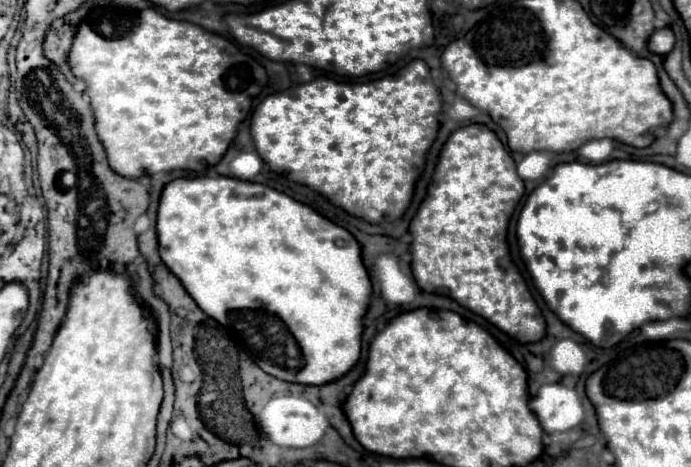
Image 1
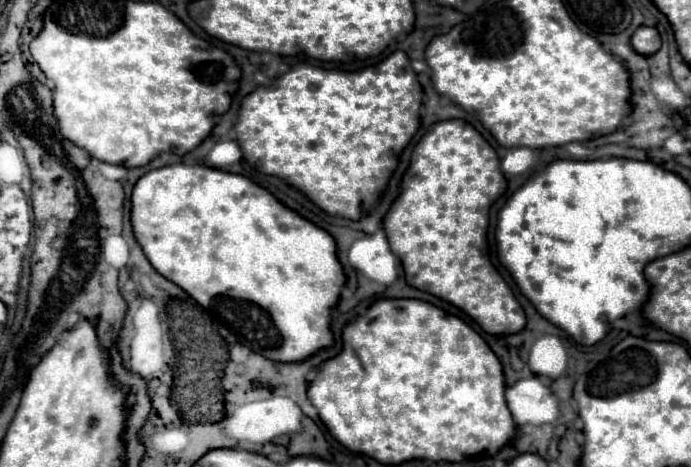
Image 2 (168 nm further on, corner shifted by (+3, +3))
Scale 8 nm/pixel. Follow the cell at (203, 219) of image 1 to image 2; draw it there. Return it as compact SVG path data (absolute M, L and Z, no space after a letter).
M170 164L170 166L162 166L162 168L146 172L134 184L130 204L132 204L130 220L132 220L134 238L140 244L140 248L144 250L144 254L150 260L150 264L154 266L154 270L158 274L162 274L164 278L172 280L174 284L178 284L182 290L186 290L200 306L210 310L210 314L216 320L220 318L222 326L226 326L236 336L238 342L242 342L244 346L250 346L252 350L256 350L258 354L262 354L262 356L266 356L270 360L280 360L280 362L300 362L300 360L312 356L316 350L320 350L324 346L332 346L330 310L336 306L340 288L344 286L346 278L344 278L344 270L342 270L342 266L338 264L338 258L336 258L336 242L326 230L316 228L312 222L300 218L296 212L282 206L268 190L254 184L252 180L248 180L248 178L244 178L240 174L230 174L230 172L224 172L224 170L218 170L218 168L198 166L198 164L194 164L194 166Z

